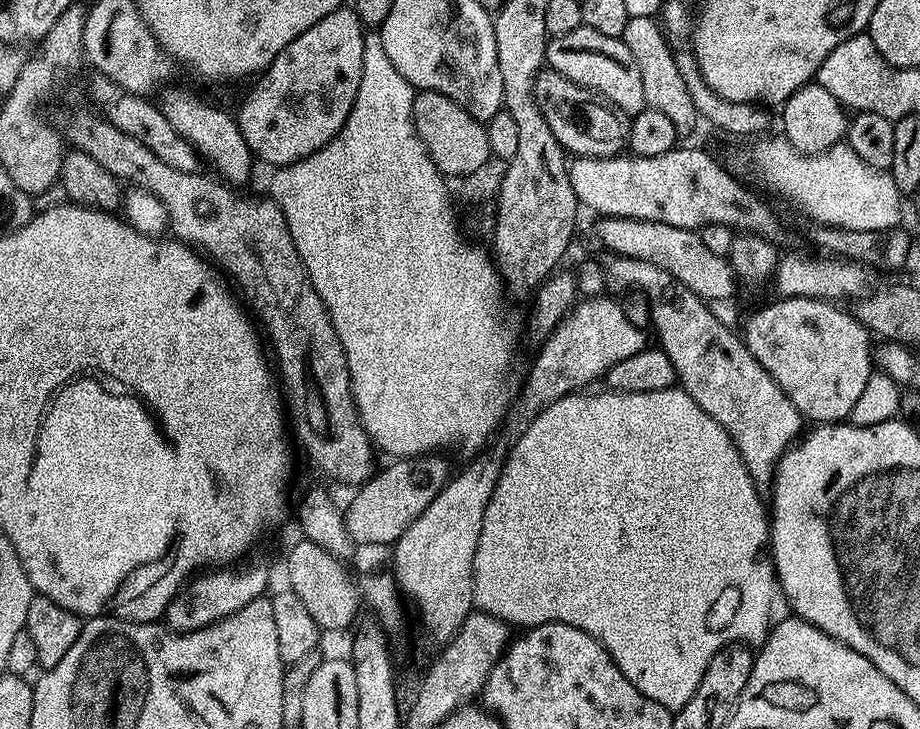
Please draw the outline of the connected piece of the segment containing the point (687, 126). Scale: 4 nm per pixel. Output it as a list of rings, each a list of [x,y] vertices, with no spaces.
[[[631,16],[626,24],[626,28],[623,30],[621,40],[630,48],[631,54],[635,56],[635,60],[638,62],[639,73],[642,75],[642,90],[645,105],[665,114],[666,118],[672,121],[677,137],[684,138],[684,136],[690,135],[696,124],[699,124],[700,117],[696,108],[694,108],[694,103],[688,93],[682,74],[680,74],[680,70],[678,70],[678,66],[676,66],[675,53],[673,49],[670,50],[668,46],[670,42],[661,23],[653,16]]]

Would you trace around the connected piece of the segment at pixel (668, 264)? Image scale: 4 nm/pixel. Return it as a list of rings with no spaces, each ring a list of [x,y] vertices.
[[[605,216],[597,219],[596,236],[616,256],[629,256],[635,260],[645,260],[666,274],[674,274],[682,286],[694,290],[706,302],[728,300],[738,289],[736,269],[727,256],[714,254],[702,243],[699,231],[682,226],[666,226],[666,222],[635,220],[621,216]]]

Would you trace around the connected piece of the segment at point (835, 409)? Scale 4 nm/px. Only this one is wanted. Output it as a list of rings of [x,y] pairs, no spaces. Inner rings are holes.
[[[790,296],[773,299],[773,304],[760,308],[744,324],[742,339],[744,345],[758,358],[758,362],[782,386],[786,398],[794,402],[794,406],[805,421],[817,425],[835,424],[849,419],[854,404],[861,397],[874,371],[873,337],[863,324],[859,324],[851,311],[843,312],[843,307],[827,300],[811,300],[805,296]]]

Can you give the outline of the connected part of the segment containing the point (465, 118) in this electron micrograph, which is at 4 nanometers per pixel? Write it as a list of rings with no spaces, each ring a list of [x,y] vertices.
[[[417,91],[412,97],[412,126],[426,146],[434,166],[438,166],[445,177],[470,177],[493,159],[487,127],[446,94]]]

